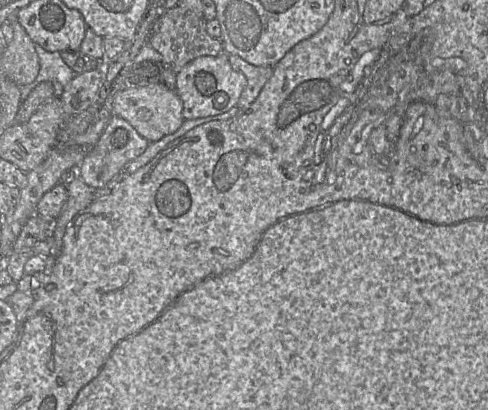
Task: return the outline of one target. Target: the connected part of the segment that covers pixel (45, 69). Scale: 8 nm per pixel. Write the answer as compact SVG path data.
M35 43L35 50L39 57L40 70L36 79L21 87L22 102L29 93L43 82L52 82L57 95L76 76L76 73L63 61L60 52L48 52Z

